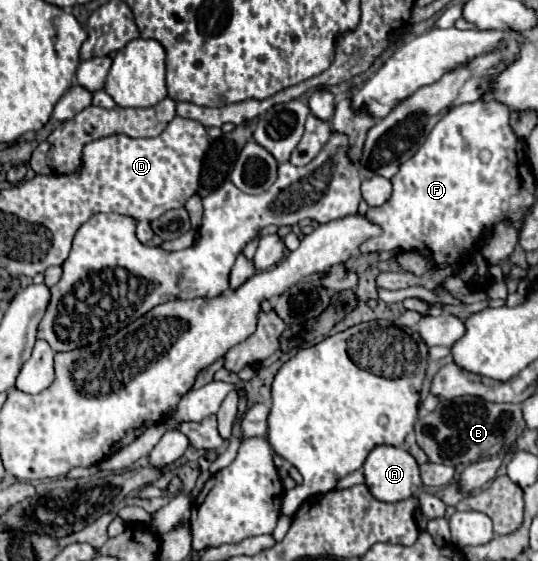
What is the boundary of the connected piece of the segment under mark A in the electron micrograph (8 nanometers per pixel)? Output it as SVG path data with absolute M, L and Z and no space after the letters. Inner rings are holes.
M376 446L364 462L364 476L372 496L382 502L400 502L422 490L416 460L396 446Z

